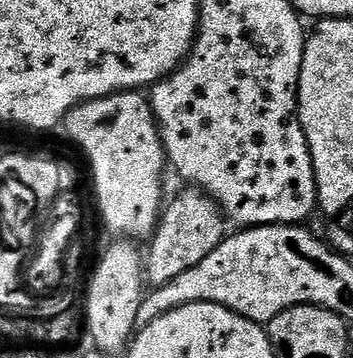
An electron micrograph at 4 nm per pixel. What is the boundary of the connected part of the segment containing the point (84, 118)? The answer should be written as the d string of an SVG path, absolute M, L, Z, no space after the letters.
M122 92L111 94L107 98L92 98L89 102L83 102L80 106L74 106L63 119L63 130L69 133L69 138L85 153L85 158L89 161L89 174L93 177L93 194L97 197L97 210L101 213L101 222L110 230L113 236L128 236L130 239L138 240L144 236L152 235L163 209L163 198L161 202L161 169L166 169L167 159L165 148L161 145L161 131L157 128L157 119L153 116L153 108L148 97L145 98L141 92Z

